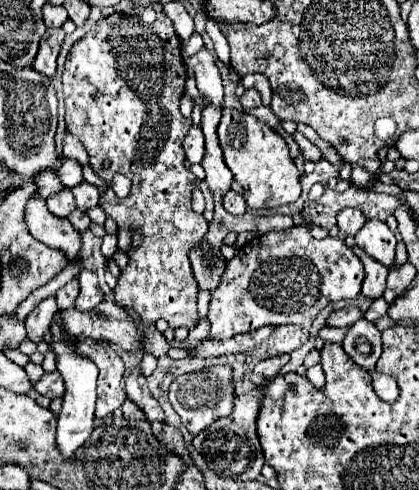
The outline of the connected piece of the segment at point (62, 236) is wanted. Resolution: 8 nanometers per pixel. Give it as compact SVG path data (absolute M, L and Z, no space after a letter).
M35 193L25 207L25 223L29 233L37 241L53 249L63 249L69 259L75 259L81 255L79 231L73 229L73 225L67 219L59 219L51 215L47 211L45 199L39 193Z

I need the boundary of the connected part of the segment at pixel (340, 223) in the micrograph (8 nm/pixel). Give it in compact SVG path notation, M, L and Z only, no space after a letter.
M343 209L337 213L337 227L345 235L355 235L365 225L365 215L359 209Z

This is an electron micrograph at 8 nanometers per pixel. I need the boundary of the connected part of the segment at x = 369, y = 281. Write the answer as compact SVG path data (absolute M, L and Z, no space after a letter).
M353 247L353 253L363 261L365 265L365 281L363 281L363 289L361 295L363 297L371 297L371 299L379 299L385 291L385 283L387 283L387 267L381 263L375 263L375 259L371 259L367 253L363 253L359 247Z

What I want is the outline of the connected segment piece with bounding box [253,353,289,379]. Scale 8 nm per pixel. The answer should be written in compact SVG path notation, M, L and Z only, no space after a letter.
M285 353L285 355L271 357L271 359L263 359L263 361L259 361L259 363L255 365L253 373L255 373L255 375L261 375L261 377L265 377L265 379L275 377L275 375L279 373L279 369L281 369L287 361L289 361L289 355L287 355L287 353Z

